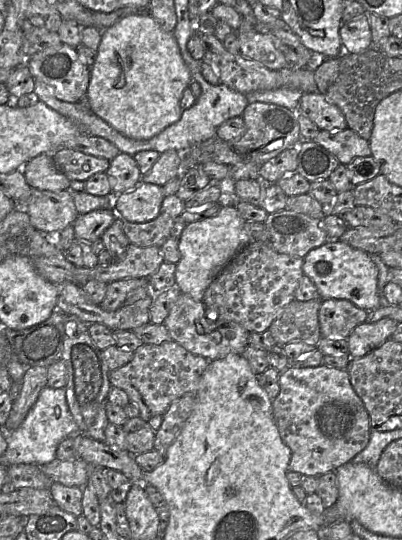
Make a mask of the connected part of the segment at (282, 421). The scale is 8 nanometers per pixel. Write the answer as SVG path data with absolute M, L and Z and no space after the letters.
M289 365L280 372L279 386L272 411L279 434L291 450L289 470L316 477L336 472L368 445L372 430L370 417L351 385L347 370L326 365Z

